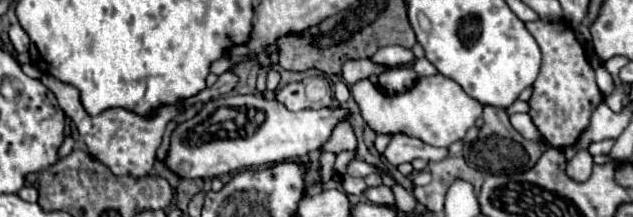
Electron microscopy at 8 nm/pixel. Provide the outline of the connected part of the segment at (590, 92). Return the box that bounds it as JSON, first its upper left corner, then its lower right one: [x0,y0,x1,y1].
[525,19,603,147]

